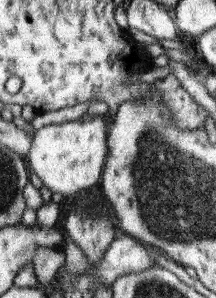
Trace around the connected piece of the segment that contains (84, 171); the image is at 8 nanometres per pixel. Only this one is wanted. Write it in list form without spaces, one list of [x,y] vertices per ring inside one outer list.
[[[83,116],[77,121],[45,125],[33,134],[29,152],[24,155],[29,174],[52,193],[73,195],[99,183],[108,156],[109,121],[107,117]]]

